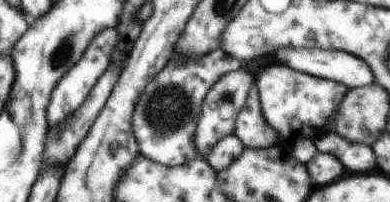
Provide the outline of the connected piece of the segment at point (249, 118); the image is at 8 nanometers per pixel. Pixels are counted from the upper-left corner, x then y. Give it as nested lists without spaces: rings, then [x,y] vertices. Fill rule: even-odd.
[[[255,84],[249,91],[246,105],[236,118],[234,134],[245,148],[257,150],[278,147],[275,145],[279,141],[278,132],[263,116],[259,91]]]

